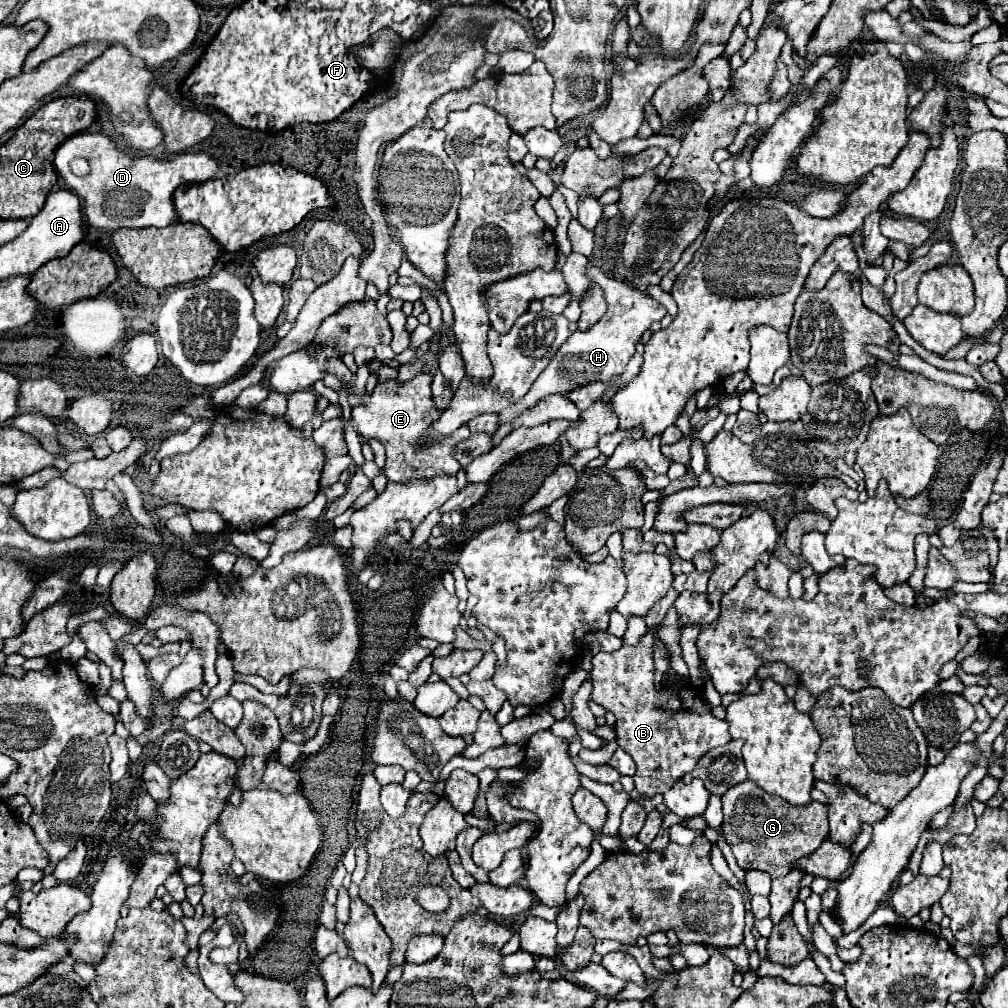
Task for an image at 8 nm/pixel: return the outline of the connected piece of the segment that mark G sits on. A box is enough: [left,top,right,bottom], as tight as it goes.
[721,779,829,877]

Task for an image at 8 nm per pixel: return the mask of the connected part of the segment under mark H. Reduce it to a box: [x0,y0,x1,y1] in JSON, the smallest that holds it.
[499,266,667,425]

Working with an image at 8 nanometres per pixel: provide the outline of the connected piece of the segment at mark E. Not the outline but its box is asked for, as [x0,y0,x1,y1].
[351,373,471,483]

